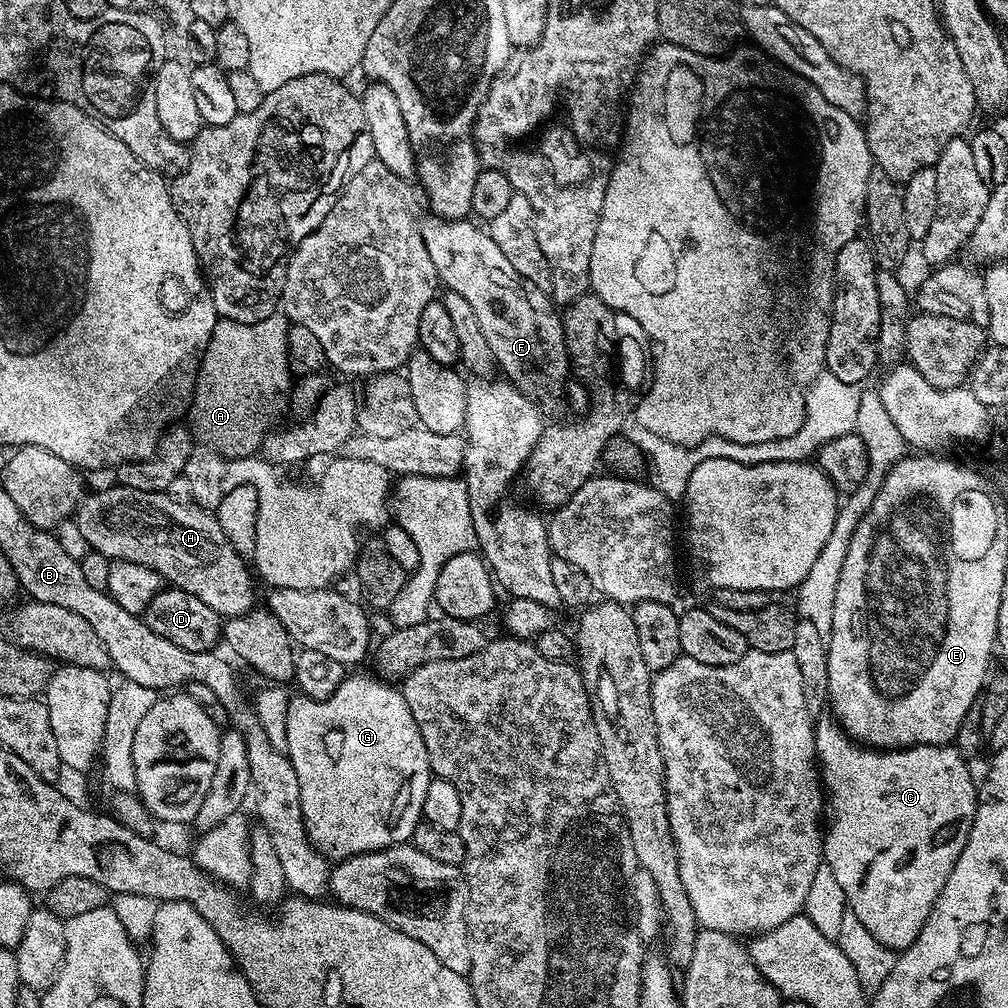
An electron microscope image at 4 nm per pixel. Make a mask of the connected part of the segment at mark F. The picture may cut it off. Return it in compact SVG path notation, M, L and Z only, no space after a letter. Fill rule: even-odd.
M429 215L421 219L422 242L426 242L426 250L430 254L430 262L434 262L436 279L447 291L462 294L466 302L470 302L474 315L478 317L478 326L482 330L482 338L486 338L486 346L490 346L492 358L497 369L500 368L508 383L535 400L541 406L560 404L564 398L564 388L570 379L568 351L564 341L564 322L557 305L545 289L534 282L522 278L514 266L502 254L498 242L494 242L491 231L480 228L479 223L471 219L442 220L438 216Z

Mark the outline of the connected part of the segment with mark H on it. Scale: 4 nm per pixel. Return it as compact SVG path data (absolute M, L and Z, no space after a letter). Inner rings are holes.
M111 486L105 492L85 495L74 521L89 549L113 560L125 560L154 570L171 587L202 598L222 618L252 611L256 603L253 573L235 552L211 512L191 503L179 504L163 492L139 492Z

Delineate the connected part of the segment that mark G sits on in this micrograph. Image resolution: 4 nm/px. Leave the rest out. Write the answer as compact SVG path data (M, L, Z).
M345 675L338 690L325 700L311 700L309 696L293 695L288 702L286 716L286 755L294 766L294 774L298 774L298 790L302 794L302 818L308 831L312 847L320 851L329 861L339 862L359 852L377 852L395 844L406 844L411 841L414 830L422 822L422 801L426 799L426 786L433 780L432 767L428 765L426 746L422 742L422 734L414 722L414 714L404 701L404 693L399 687L372 676Z

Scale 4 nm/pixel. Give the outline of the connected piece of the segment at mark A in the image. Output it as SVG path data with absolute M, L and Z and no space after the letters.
M277 314L257 324L243 324L233 320L217 319L214 334L200 361L200 375L196 377L196 395L190 405L191 427L205 445L218 452L252 452L261 447L270 429L277 423L276 415L285 411L290 400L290 379L288 380L288 330L287 316Z

